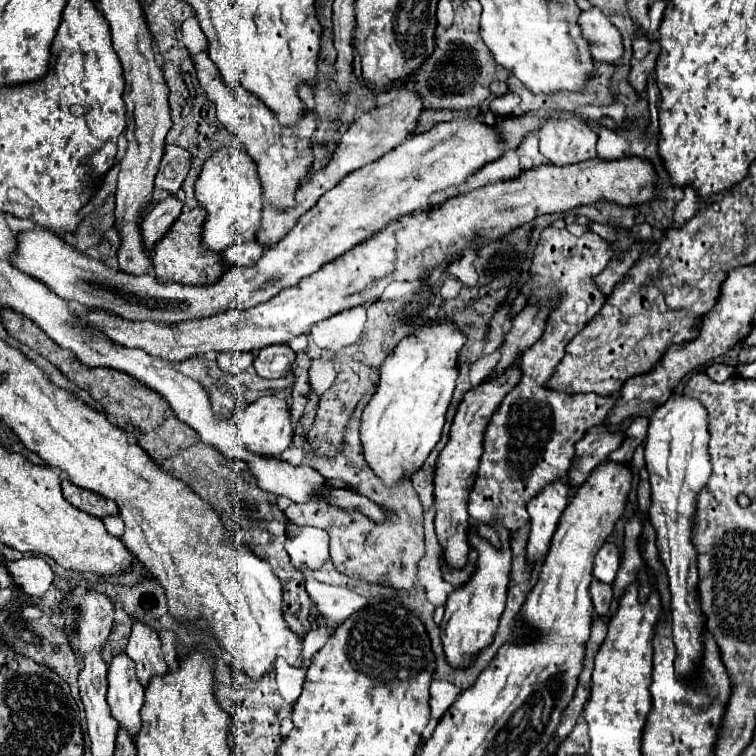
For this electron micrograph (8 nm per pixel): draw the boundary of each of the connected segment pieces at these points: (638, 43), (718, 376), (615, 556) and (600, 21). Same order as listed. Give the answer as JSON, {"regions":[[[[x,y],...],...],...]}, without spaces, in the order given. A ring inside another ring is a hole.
{"regions":[[[[638,34],[638,38],[634,40],[634,54],[632,54],[632,62],[630,62],[630,74],[628,74],[628,82],[630,86],[638,92],[644,94],[646,92],[646,80],[648,74],[654,70],[656,66],[656,58],[658,58],[658,42],[650,42],[644,34]]],[[[710,364],[710,366],[706,366],[706,370],[704,370],[714,382],[724,382],[724,380],[728,380],[732,374],[734,374],[734,368],[732,366],[724,366],[724,364]]],[[[606,542],[600,552],[596,554],[596,560],[594,560],[594,578],[598,582],[606,582],[606,584],[612,584],[614,578],[616,578],[616,572],[618,572],[618,566],[620,566],[620,552],[614,544]]],[[[592,6],[590,10],[582,10],[578,24],[582,28],[582,36],[586,36],[590,44],[594,60],[616,62],[622,56],[622,36],[598,8]]]]}

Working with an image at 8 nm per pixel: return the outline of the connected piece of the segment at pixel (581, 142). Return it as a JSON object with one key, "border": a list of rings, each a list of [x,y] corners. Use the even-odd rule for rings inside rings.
{"border":[[[550,116],[538,128],[540,152],[556,166],[578,164],[596,156],[594,130],[578,116]]]}

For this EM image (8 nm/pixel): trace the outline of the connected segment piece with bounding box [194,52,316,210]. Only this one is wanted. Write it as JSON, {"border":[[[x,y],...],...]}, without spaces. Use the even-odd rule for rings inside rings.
{"border":[[[208,52],[194,56],[194,64],[198,70],[198,80],[208,98],[216,106],[216,118],[228,128],[230,134],[238,136],[244,144],[246,152],[256,160],[258,174],[264,188],[264,200],[278,210],[288,210],[294,206],[294,192],[302,184],[302,180],[312,170],[312,144],[314,144],[314,130],[316,122],[312,112],[306,112],[294,128],[280,126],[274,114],[250,92],[240,88],[226,88],[224,80],[220,78],[214,62],[208,58]]]}

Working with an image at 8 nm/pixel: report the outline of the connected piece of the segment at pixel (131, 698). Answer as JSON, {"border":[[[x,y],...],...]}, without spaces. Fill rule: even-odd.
{"border":[[[126,654],[114,656],[108,666],[108,706],[110,714],[128,736],[140,732],[140,710],[144,704],[144,688],[140,686],[134,662]]]}

